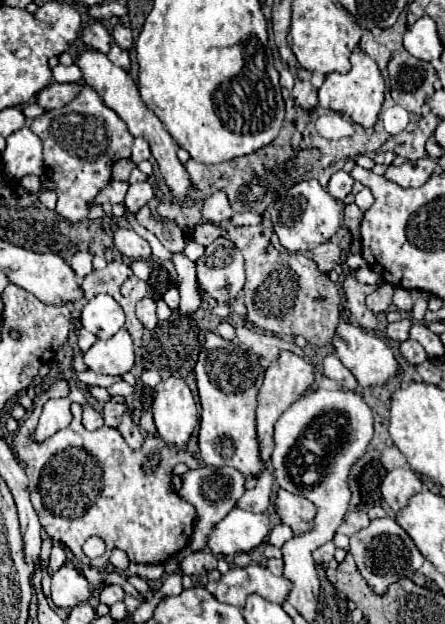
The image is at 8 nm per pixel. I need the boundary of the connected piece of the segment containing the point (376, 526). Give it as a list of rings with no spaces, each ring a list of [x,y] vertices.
[[[393,517],[373,519],[369,523],[369,527],[357,531],[349,539],[351,539],[349,551],[355,557],[355,563],[357,563],[359,571],[361,571],[361,575],[367,579],[369,587],[375,593],[379,593],[379,595],[383,595],[385,589],[391,583],[399,581],[403,575],[415,573],[423,565],[423,561],[425,561],[425,557],[415,547],[415,543],[411,541],[411,537],[405,533],[405,529]]]

